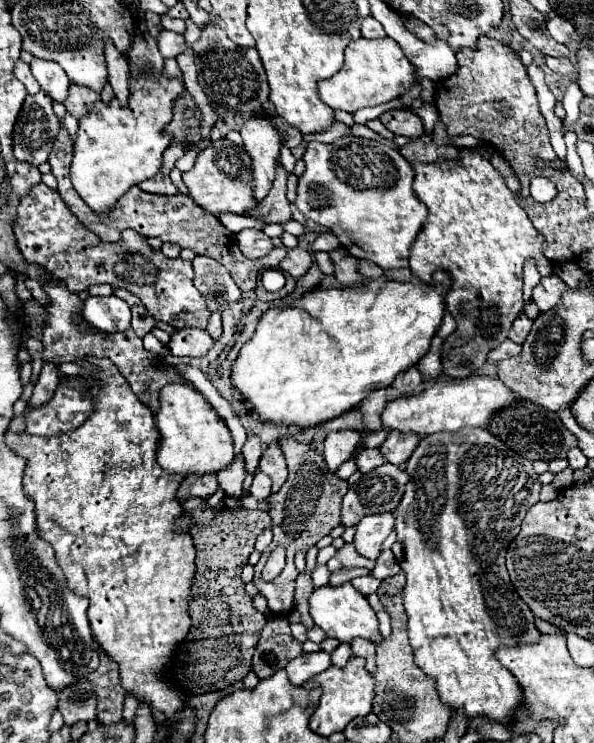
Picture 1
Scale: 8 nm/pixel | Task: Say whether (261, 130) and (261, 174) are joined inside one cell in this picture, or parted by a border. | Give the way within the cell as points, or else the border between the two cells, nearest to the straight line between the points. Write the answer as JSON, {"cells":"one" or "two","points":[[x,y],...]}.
{"cells":"one","points":[[258,158]]}

